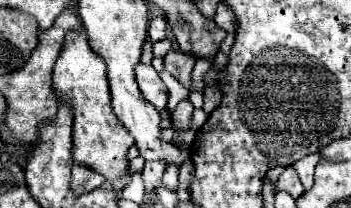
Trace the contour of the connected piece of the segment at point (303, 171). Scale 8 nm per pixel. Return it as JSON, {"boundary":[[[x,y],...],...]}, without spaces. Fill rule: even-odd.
{"boundary":[[[313,153],[313,155],[307,155],[307,157],[299,159],[299,161],[293,165],[295,171],[297,171],[299,177],[301,177],[301,183],[303,183],[305,191],[309,191],[309,189],[313,187],[313,171],[315,171],[315,165],[317,165],[317,163],[319,163],[319,155]]]}

